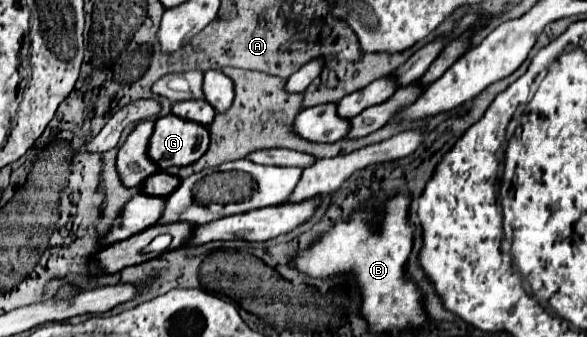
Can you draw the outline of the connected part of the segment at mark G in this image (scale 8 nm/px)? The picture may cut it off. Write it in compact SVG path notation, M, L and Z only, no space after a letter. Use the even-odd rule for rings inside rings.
M169 114L155 122L147 154L161 170L167 170L169 166L193 164L207 152L207 146L209 132L205 126Z

